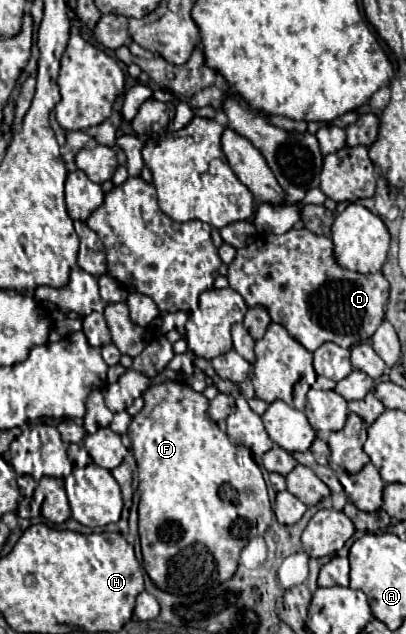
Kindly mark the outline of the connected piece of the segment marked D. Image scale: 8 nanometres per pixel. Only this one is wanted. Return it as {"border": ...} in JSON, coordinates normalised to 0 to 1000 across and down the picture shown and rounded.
{"border":[[[759,360],[709,363],[704,369],[660,369],[631,375],[621,385],[581,397],[576,413],[562,420],[562,448],[571,457],[601,470],[601,476],[626,486],[645,483],[660,489],[670,508],[695,508],[700,517],[709,508],[709,527],[734,536],[754,552],[773,555],[798,539],[823,539],[842,549],[867,549],[887,539],[906,539],[921,521],[946,505],[946,486],[956,476],[956,442],[926,432],[887,432],[852,423],[837,423],[818,407],[818,379],[793,369],[773,369]]]}

